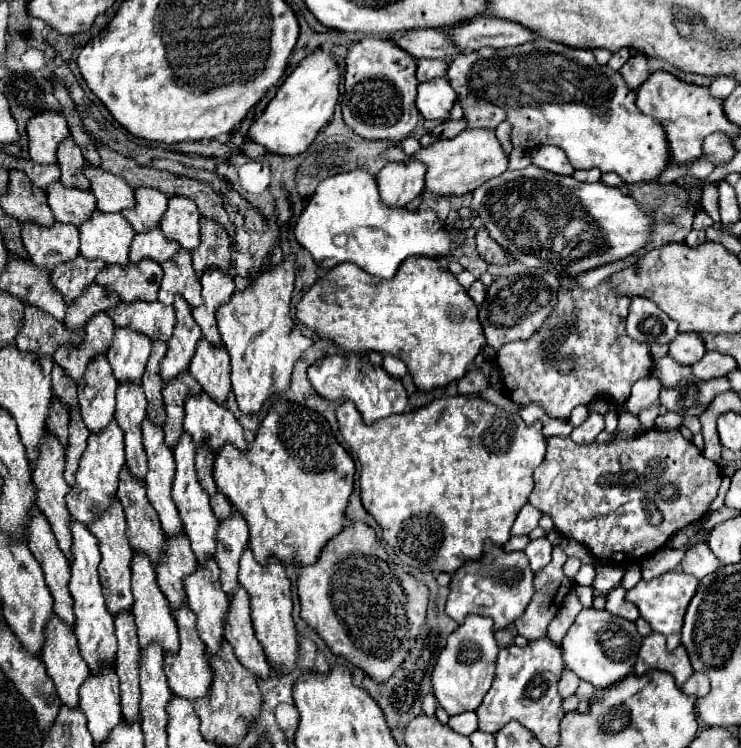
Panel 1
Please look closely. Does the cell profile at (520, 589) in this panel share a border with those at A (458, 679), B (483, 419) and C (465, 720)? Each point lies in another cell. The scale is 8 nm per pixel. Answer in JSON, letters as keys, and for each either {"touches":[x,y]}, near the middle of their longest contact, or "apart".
{"A":{"touches":[479,615]},"B":{"touches":[481,554]},"C":"apart"}

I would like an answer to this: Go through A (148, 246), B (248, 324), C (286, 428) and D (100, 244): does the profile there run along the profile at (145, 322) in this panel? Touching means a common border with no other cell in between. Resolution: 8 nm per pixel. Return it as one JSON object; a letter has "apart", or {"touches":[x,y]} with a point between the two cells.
{"A":"apart","B":"apart","C":"apart","D":"apart"}

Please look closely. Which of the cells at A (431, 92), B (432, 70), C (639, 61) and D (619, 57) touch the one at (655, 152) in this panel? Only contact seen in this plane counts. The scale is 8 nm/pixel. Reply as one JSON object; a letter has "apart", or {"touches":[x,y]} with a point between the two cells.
{"A":{"touches":[451,88]},"B":{"touches":[446,68]},"C":{"touches":[625,81]},"D":{"touches":[612,68]}}

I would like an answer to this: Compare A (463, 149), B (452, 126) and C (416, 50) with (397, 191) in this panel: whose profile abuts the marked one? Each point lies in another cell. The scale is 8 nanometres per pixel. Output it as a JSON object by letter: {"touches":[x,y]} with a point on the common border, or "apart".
{"A":{"touches":[412,162]},"B":"apart","C":"apart"}

